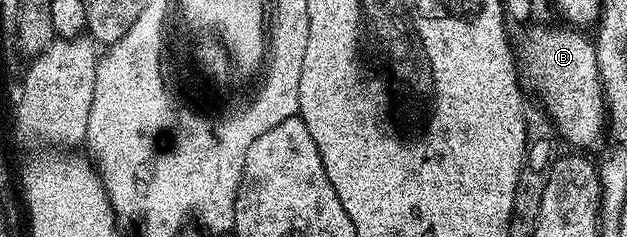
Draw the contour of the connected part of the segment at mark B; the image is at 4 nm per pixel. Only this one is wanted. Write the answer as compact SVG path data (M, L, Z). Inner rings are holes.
M569 27L565 32L531 32L531 36L522 36L531 44L535 60L543 60L543 72L539 72L539 64L531 64L535 72L527 72L527 64L523 64L523 73L519 76L531 80L531 94L551 115L554 131L576 144L579 147L576 149L587 150L583 148L593 147L605 136L605 95L594 43L579 32L582 31Z

